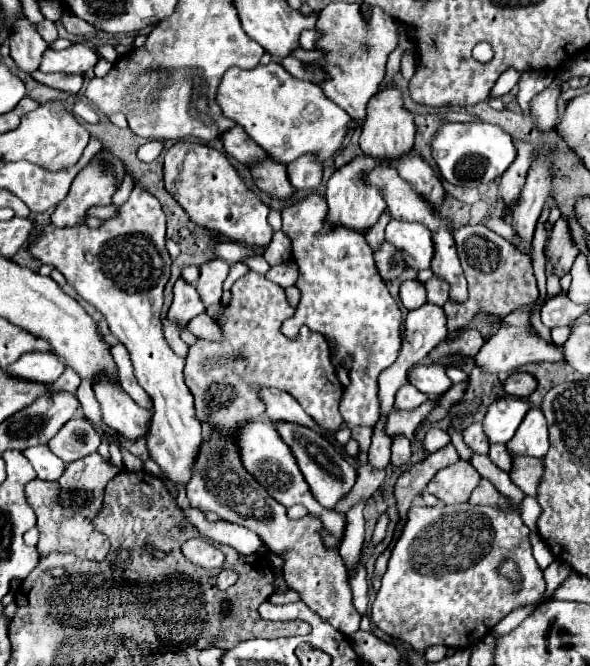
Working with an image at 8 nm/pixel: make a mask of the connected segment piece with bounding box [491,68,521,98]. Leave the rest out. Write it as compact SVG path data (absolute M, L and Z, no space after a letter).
M509 68L507 72L503 72L503 74L497 78L495 86L491 88L491 96L493 96L493 98L499 98L499 96L507 94L507 92L517 84L519 76L521 76L521 72L517 72L517 70L513 70L513 68Z

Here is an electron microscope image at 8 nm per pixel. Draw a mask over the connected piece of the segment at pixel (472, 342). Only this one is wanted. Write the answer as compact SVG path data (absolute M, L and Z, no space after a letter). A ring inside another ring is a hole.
M467 328L467 330L463 330L459 340L455 340L455 342L441 342L439 346L435 346L431 350L431 356L433 356L433 360L437 360L437 358L441 358L445 354L451 354L451 352L473 356L473 354L477 354L481 350L483 344L485 344L485 340L483 340L481 332L475 330L475 328Z

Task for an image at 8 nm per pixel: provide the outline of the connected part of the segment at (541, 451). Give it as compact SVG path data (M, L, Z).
M531 408L525 420L521 422L515 436L507 442L507 450L511 456L545 456L549 450L549 432L547 420L539 408Z

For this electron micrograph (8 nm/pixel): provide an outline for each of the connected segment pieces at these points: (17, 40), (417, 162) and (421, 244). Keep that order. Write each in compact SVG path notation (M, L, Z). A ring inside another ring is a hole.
M23 12L13 22L13 34L9 38L9 46L11 46L11 58L27 74L39 68L41 56L49 48Z
M411 148L411 154L407 154L407 158L399 158L397 162L397 170L399 174L409 180L435 208L441 206L445 190L441 186L439 176L435 174L435 170L417 154L415 148Z
M391 220L385 228L385 240L405 254L411 268L429 268L429 262L433 258L433 238L427 226L417 222Z

